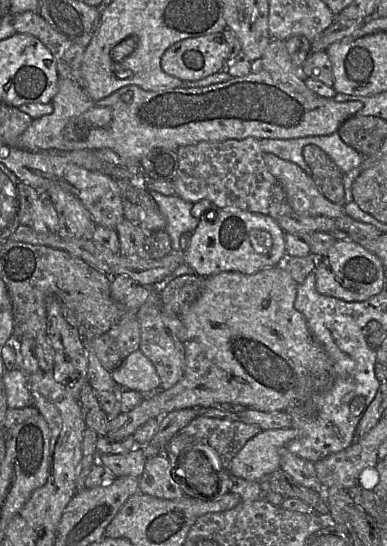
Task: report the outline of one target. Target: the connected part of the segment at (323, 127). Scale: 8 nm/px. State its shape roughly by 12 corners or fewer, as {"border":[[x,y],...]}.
{"border":[[258,67],[205,87],[92,100],[59,77],[31,151],[325,136],[360,101],[306,98]]}

